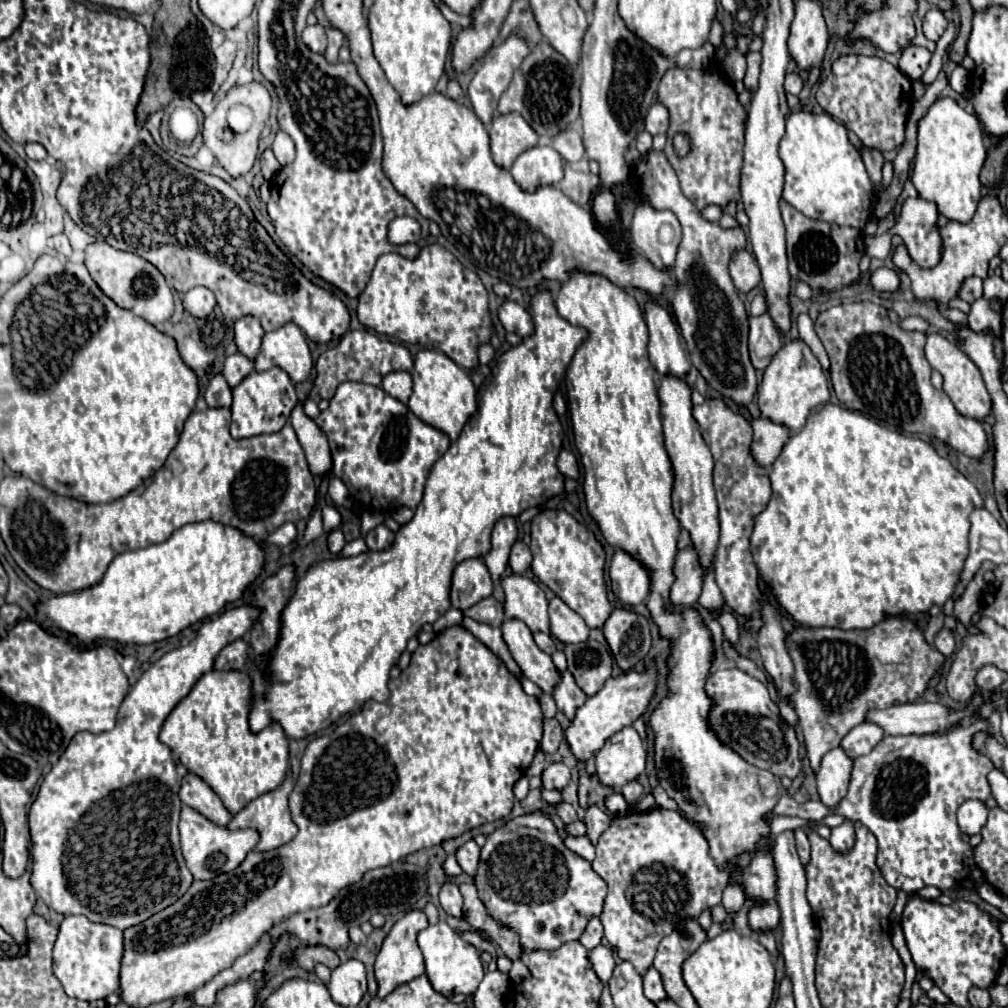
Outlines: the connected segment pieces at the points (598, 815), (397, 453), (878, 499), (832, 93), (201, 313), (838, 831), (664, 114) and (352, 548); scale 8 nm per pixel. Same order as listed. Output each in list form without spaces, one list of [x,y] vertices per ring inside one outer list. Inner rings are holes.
[[[592,805],[586,811],[586,827],[588,827],[588,839],[592,841],[592,845],[598,843],[598,837],[612,825],[612,817],[608,813],[604,813],[602,809],[598,809],[596,805]]]
[[[346,381],[338,385],[336,395],[330,399],[330,407],[322,411],[314,421],[330,443],[332,459],[334,459],[334,469],[332,469],[334,477],[344,481],[354,503],[366,511],[392,513],[400,507],[416,509],[418,503],[422,501],[424,483],[432,465],[450,447],[450,439],[442,431],[420,421],[404,403],[384,393],[380,387],[364,385],[364,383]]]
[[[826,403],[820,411],[812,413],[806,419],[806,425],[792,433],[782,453],[770,467],[770,483],[772,497],[762,513],[754,517],[754,531],[750,537],[752,557],[758,567],[758,577],[768,587],[768,591],[776,597],[778,605],[796,621],[808,627],[838,627],[838,629],[870,629],[880,623],[886,615],[896,613],[926,613],[932,605],[944,605],[948,597],[952,597],[964,561],[968,557],[968,533],[970,521],[968,515],[976,505],[982,505],[982,497],[978,489],[956,471],[950,461],[940,457],[932,445],[924,443],[916,437],[904,437],[896,431],[890,431],[870,419],[866,419],[858,411],[850,411],[842,405]]]
[[[844,55],[832,63],[828,77],[816,91],[818,105],[834,119],[842,121],[866,147],[882,153],[894,151],[904,141],[904,123],[910,111],[912,81],[886,59]]]
[[[194,287],[194,289],[190,289],[184,295],[182,303],[184,303],[184,309],[190,315],[194,315],[194,317],[208,317],[212,313],[214,305],[216,305],[216,297],[206,287]]]
[[[844,821],[842,825],[832,829],[830,843],[836,851],[848,851],[854,845],[854,825],[852,821]]]
[[[654,103],[644,119],[646,123],[646,131],[650,135],[658,135],[658,133],[666,133],[668,129],[668,109],[664,109],[664,105]]]
[[[360,537],[360,539],[354,539],[354,541],[346,543],[346,547],[342,549],[342,555],[344,555],[344,557],[354,557],[354,555],[358,555],[358,553],[364,553],[364,551],[368,551],[368,547],[366,547],[364,539]]]

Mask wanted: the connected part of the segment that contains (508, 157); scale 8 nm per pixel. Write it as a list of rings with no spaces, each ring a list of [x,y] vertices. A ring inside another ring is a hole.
[[[516,111],[506,113],[506,115],[498,115],[492,121],[489,136],[494,161],[498,165],[504,165],[506,169],[510,169],[512,161],[524,149],[530,149],[532,145],[538,143],[538,133]]]

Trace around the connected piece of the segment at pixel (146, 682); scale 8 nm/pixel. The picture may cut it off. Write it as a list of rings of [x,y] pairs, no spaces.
[[[242,605],[206,621],[186,647],[168,651],[142,673],[138,683],[124,697],[112,731],[98,735],[88,731],[76,733],[60,761],[44,777],[36,801],[30,807],[28,821],[32,833],[32,887],[50,909],[62,915],[86,915],[94,923],[106,923],[124,931],[170,907],[190,889],[194,877],[186,867],[178,835],[180,777],[176,775],[170,749],[158,735],[172,709],[190,693],[204,673],[212,671],[218,653],[232,641],[242,639],[256,623],[256,617],[260,617],[260,609]]]

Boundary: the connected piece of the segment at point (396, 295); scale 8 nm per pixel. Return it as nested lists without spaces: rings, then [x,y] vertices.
[[[440,243],[424,247],[416,261],[402,259],[398,253],[386,253],[378,257],[366,289],[358,297],[358,321],[380,335],[398,337],[404,343],[432,345],[466,369],[478,365],[476,351],[482,343],[488,343],[494,331],[488,313],[488,291],[484,289],[480,277],[474,271],[468,271]]]

